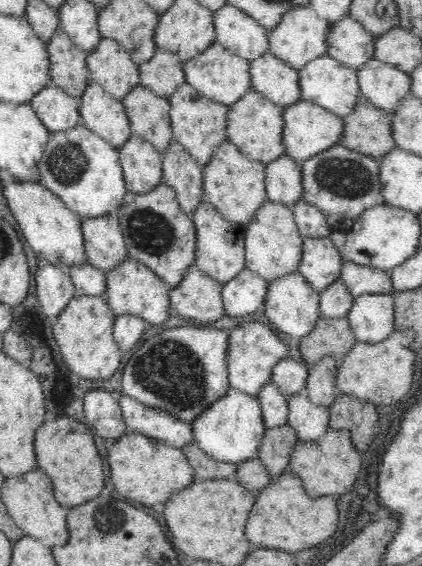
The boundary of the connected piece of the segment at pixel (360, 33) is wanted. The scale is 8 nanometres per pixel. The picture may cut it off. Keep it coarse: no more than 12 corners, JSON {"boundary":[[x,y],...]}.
{"boundary":[[343,16],[327,31],[327,55],[357,70],[374,58],[375,39]]}

